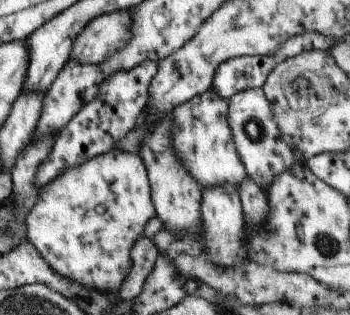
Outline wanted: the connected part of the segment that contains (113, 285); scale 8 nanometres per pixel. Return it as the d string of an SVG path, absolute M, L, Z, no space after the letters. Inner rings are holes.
M110 149L82 165L64 169L37 194L24 219L25 238L58 277L100 293L117 293L130 271L130 247L142 236L142 229L155 216L144 163L138 155Z

